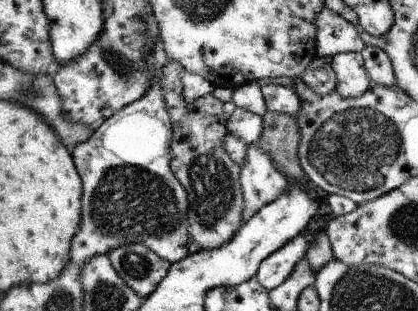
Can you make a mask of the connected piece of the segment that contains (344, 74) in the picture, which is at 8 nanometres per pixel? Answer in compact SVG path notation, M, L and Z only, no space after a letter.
M359 52L339 53L330 58L337 77L335 88L345 98L359 98L371 86Z

